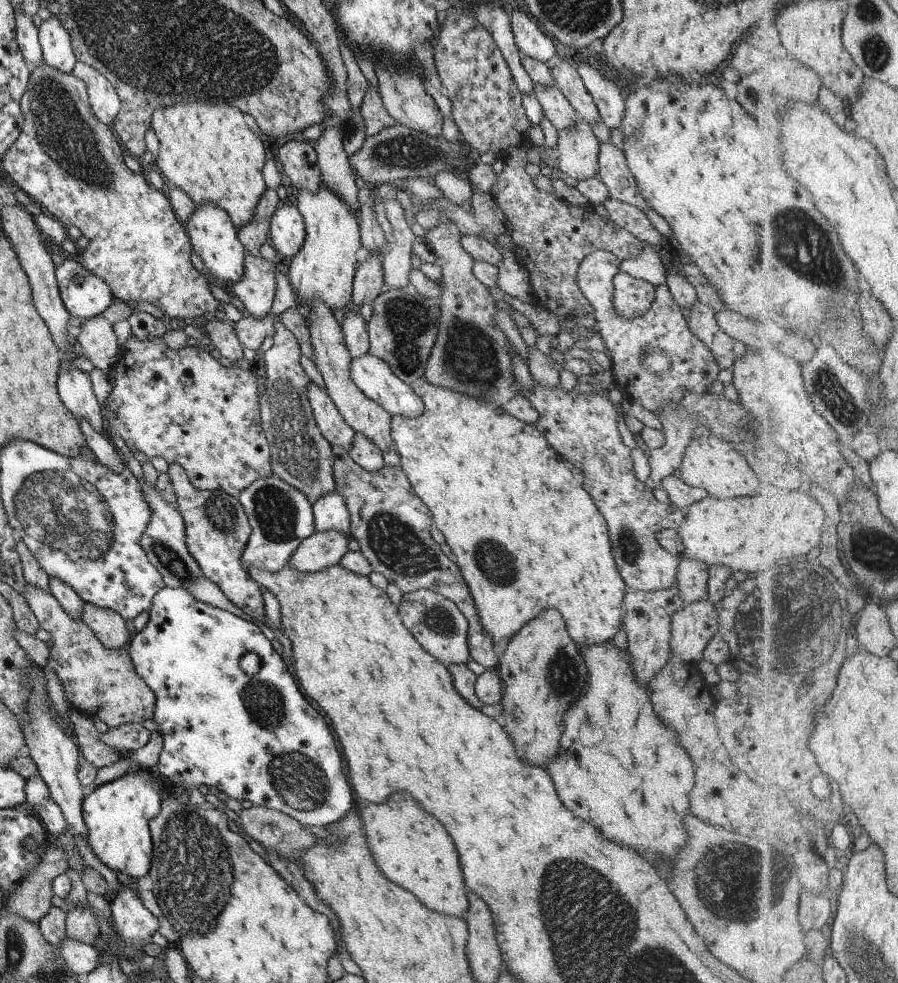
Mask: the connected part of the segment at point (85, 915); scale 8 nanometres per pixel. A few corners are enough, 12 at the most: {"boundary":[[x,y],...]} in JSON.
{"boundary":[[87,903],[66,913],[65,935],[91,944],[97,920]]}

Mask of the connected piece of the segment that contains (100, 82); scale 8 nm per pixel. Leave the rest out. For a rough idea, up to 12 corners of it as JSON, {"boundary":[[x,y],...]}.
{"boundary":[[80,61],[70,72],[84,83],[97,121],[110,127],[120,112],[111,84]]}

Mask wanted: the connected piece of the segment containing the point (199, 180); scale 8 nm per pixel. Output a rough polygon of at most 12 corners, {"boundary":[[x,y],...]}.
{"boundary":[[180,101],[151,111],[167,186],[238,230],[266,187],[243,114]]}

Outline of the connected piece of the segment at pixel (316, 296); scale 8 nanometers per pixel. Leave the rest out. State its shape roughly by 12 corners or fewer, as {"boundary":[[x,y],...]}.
{"boundary":[[327,186],[297,192],[288,282],[302,312],[349,306],[358,222]]}

